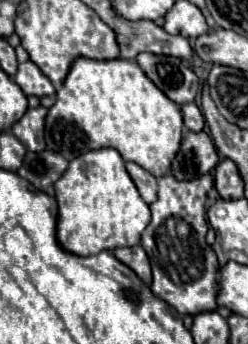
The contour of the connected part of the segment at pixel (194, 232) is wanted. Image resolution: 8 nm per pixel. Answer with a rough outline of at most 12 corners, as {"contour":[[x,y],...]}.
{"contour":[[212,174],[158,178],[142,232],[150,290],[182,316],[216,304]]}

